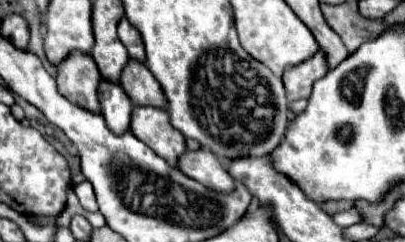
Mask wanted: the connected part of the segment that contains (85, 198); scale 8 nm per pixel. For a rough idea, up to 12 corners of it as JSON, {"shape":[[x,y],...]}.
{"shape":[[76,184],[74,192],[84,210],[99,210],[92,184]]}

